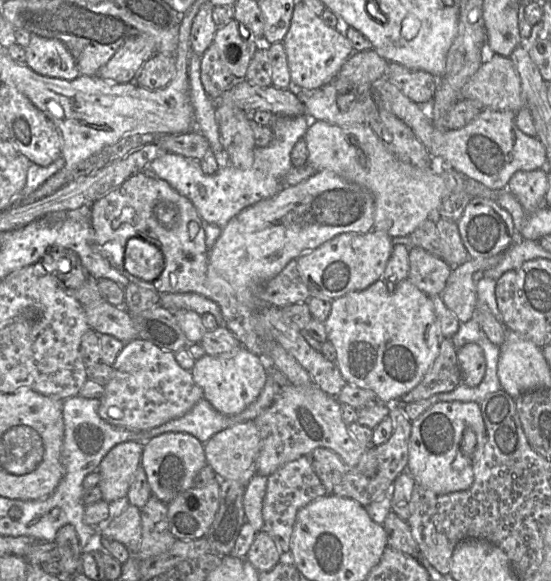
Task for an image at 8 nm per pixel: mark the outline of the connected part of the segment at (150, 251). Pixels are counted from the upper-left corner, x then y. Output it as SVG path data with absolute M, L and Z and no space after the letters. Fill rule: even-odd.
M134 237L126 243L123 267L129 274L145 282L152 282L160 275L164 258L157 246Z

